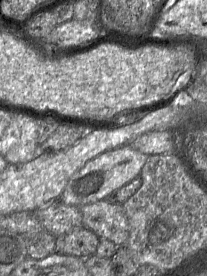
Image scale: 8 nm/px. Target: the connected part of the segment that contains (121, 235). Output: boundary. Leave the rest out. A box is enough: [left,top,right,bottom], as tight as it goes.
[80,200,129,246]

